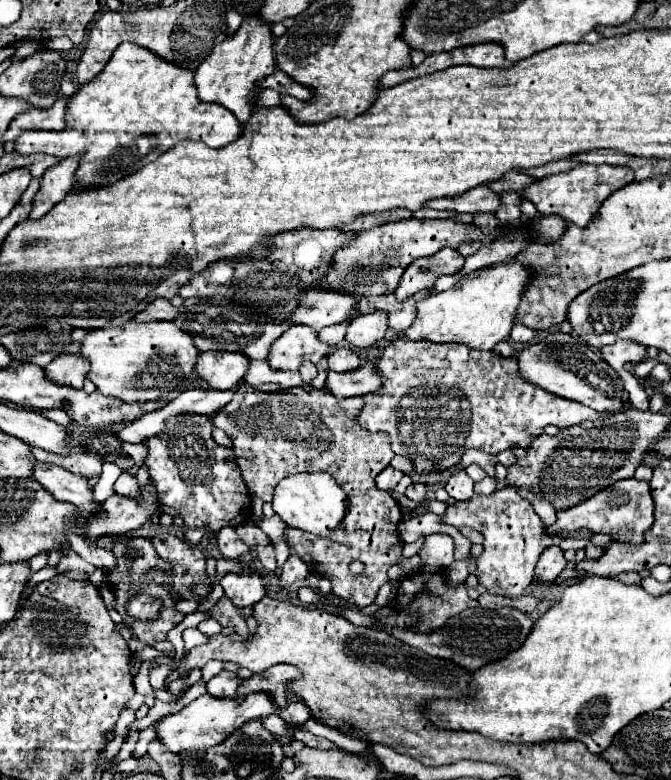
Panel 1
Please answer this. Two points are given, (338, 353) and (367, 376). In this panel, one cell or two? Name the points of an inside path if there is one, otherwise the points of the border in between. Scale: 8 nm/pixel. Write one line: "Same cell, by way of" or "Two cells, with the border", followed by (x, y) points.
Two cells, with the border (329, 369), (333, 371), (342, 372), (357, 370), (361, 366), (363, 360)

